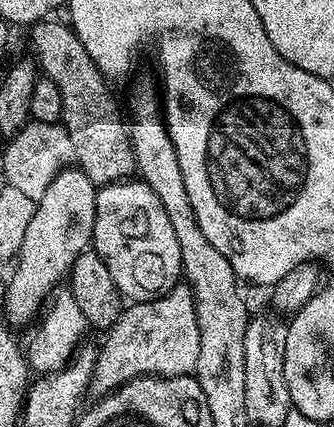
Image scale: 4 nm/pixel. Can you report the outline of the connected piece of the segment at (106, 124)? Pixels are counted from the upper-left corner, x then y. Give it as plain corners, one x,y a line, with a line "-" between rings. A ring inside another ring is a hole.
45,18
31,25
32,48
36,51
34,60
39,71
47,80
54,82
54,86
58,86
58,92
62,94
62,123
66,133
70,134
75,167
81,168
90,182
96,186
118,184
121,180
135,177
137,175
136,159
121,105
120,108
116,105
116,100
112,97
111,90
108,89
111,88
109,81
105,80
98,66
94,66
94,58
86,54
86,46
82,46
76,32
63,19
62,21
56,19

